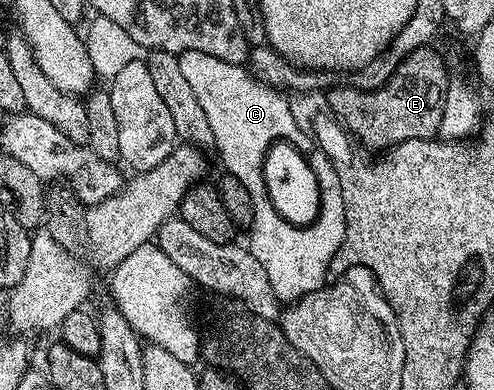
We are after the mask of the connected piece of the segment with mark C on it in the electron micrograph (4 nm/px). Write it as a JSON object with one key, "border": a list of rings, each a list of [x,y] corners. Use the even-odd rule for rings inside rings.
{"border":[[[186,51],[179,54],[182,76],[186,83],[190,83],[194,91],[194,99],[198,99],[206,119],[210,122],[210,131],[214,142],[214,149],[220,152],[220,161],[227,172],[233,175],[250,191],[250,199],[254,199],[254,223],[250,230],[252,242],[250,248],[254,259],[262,263],[262,271],[270,279],[270,287],[274,287],[276,296],[281,302],[291,303],[324,288],[328,264],[332,256],[338,251],[343,236],[346,235],[346,215],[342,201],[342,191],[337,187],[335,176],[324,177],[322,181],[323,193],[321,195],[320,213],[308,225],[295,225],[288,222],[275,210],[274,203],[268,197],[266,183],[264,182],[264,157],[276,142],[284,141],[287,144],[299,146],[300,140],[305,140],[306,134],[294,123],[294,115],[290,115],[288,97],[263,82],[256,80],[244,65],[226,63],[226,59],[218,59],[214,55],[206,55],[202,51]]]}

